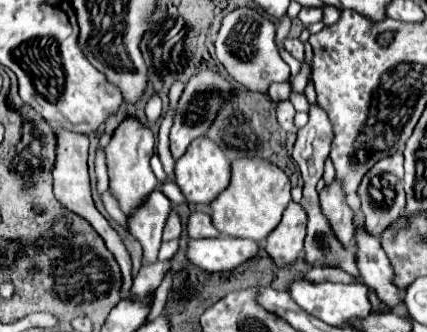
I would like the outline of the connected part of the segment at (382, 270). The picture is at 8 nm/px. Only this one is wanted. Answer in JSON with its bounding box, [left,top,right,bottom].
[355,220,401,308]

